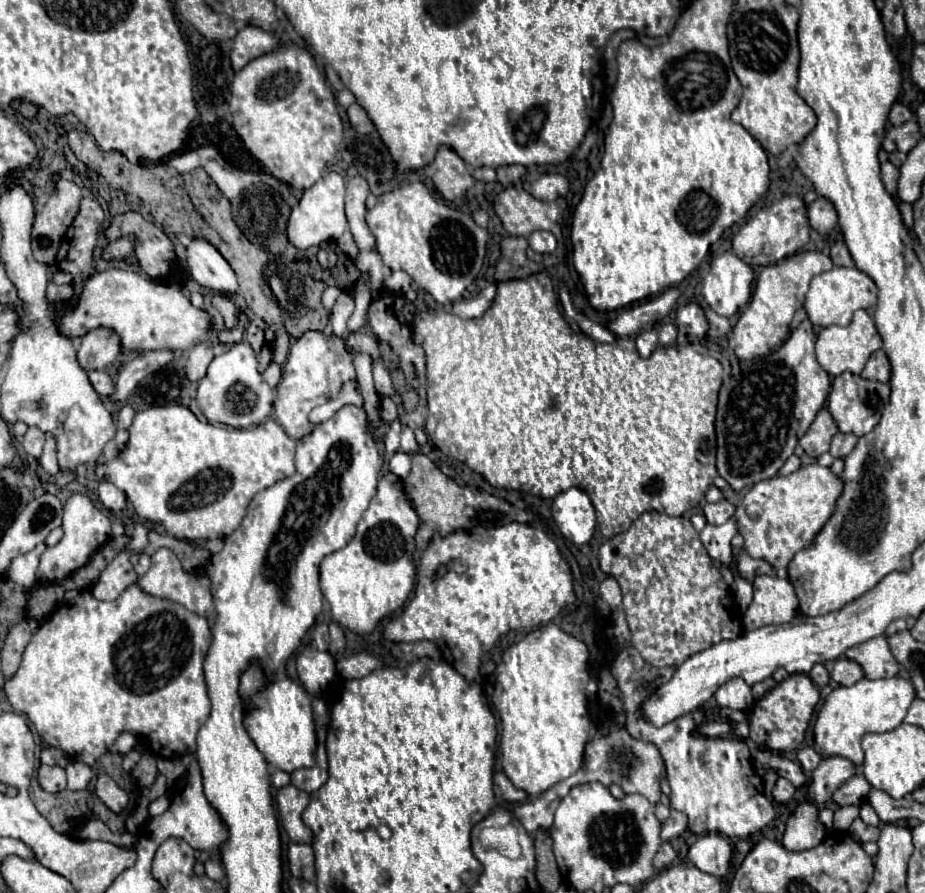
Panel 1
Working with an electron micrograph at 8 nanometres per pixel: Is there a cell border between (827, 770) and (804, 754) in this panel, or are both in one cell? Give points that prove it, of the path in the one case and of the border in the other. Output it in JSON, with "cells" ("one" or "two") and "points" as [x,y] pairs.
{"cells":"two","points":[[809,776],[811,772],[814,771],[814,769],[816,769],[816,767],[820,764],[820,761],[822,761],[823,758]]}

